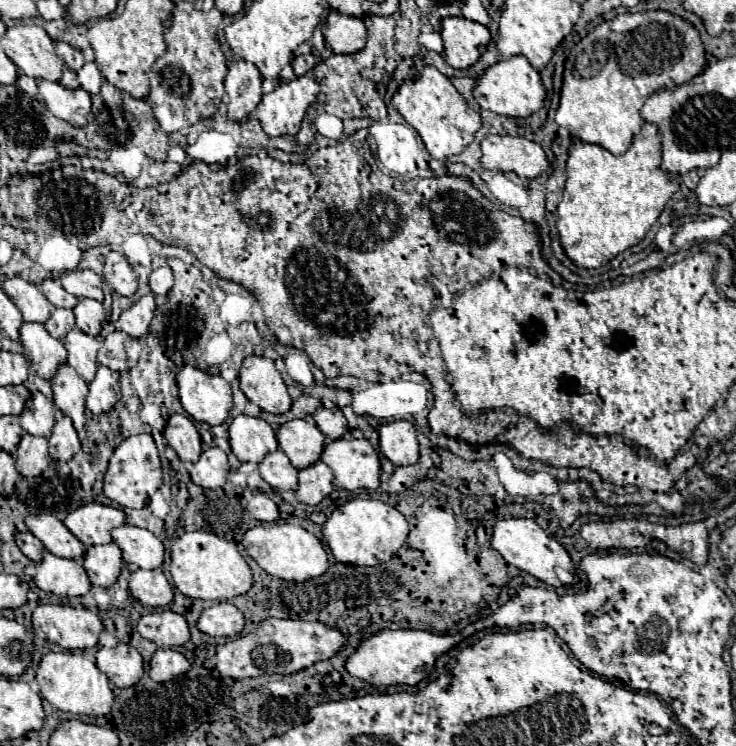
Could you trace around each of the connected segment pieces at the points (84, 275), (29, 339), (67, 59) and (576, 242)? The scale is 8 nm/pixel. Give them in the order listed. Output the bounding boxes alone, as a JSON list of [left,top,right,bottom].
[[60,268,104,302],[20,322,66,380],[56,42,84,70],[556,124,678,270]]

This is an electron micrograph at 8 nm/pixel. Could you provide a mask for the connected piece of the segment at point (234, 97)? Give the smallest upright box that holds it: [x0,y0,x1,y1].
[224,62,262,120]

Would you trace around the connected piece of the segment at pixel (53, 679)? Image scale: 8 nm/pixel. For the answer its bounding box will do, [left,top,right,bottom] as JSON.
[36,652,114,716]

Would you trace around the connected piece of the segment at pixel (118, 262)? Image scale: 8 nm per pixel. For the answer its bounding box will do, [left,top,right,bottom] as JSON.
[104,252,138,296]

